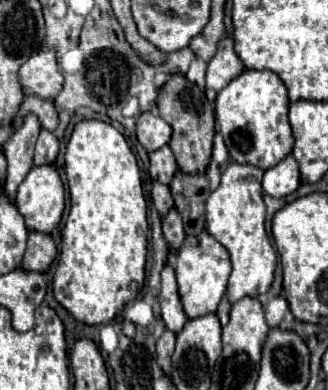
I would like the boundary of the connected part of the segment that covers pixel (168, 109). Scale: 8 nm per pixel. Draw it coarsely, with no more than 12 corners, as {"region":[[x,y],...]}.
{"region":[[175,74],[157,108],[173,128],[179,170],[205,174],[215,136],[213,106]]}

